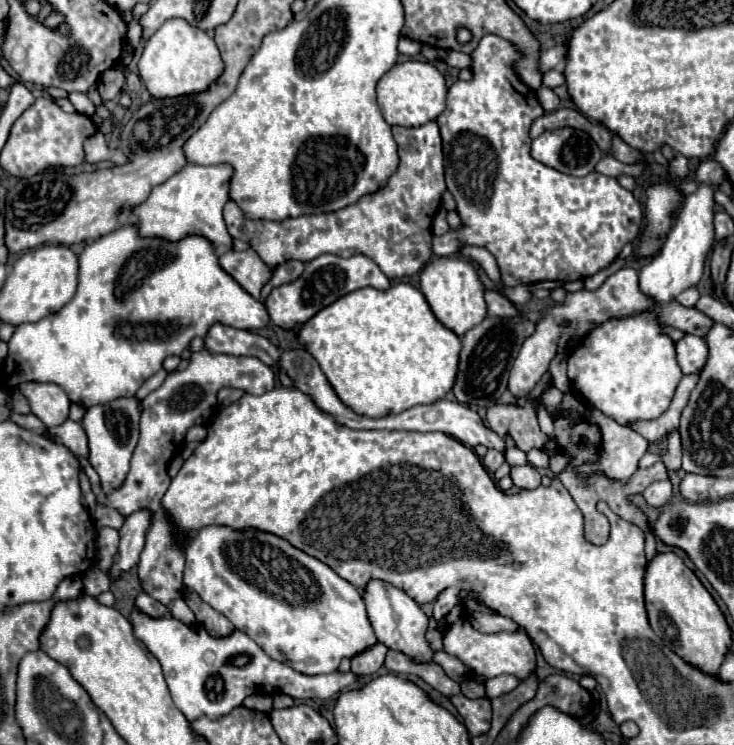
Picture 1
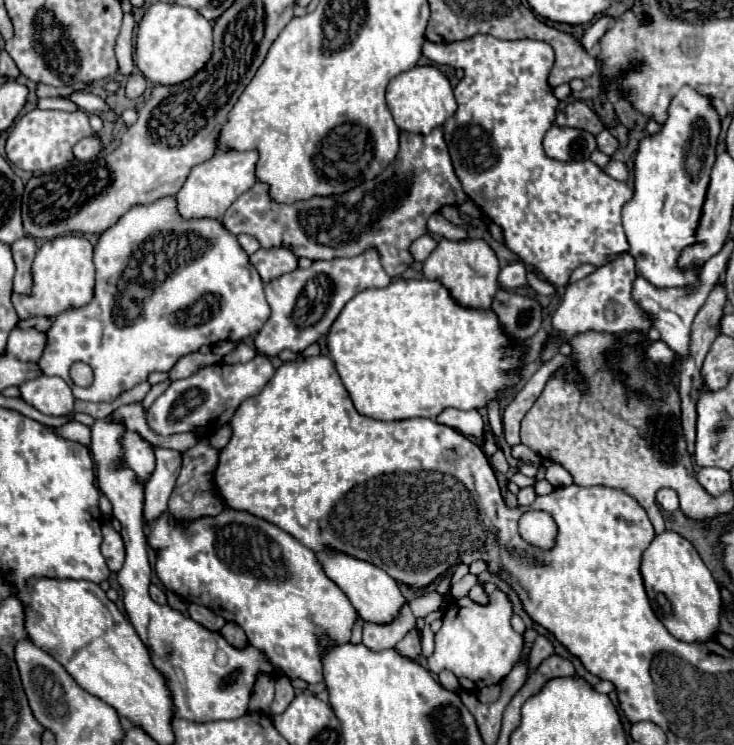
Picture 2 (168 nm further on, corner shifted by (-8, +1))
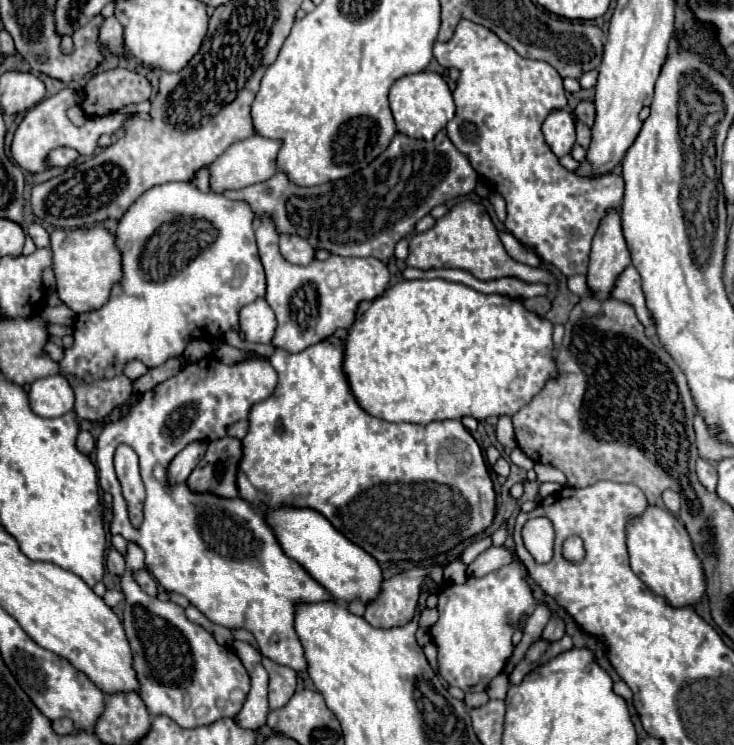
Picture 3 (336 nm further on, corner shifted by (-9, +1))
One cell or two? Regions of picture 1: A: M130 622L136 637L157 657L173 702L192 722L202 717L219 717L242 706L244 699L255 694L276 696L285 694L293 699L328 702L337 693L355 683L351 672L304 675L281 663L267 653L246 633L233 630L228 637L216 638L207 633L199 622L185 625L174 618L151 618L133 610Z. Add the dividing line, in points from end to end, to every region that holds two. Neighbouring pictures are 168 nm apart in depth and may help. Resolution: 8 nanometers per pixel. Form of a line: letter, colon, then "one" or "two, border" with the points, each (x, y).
A: one

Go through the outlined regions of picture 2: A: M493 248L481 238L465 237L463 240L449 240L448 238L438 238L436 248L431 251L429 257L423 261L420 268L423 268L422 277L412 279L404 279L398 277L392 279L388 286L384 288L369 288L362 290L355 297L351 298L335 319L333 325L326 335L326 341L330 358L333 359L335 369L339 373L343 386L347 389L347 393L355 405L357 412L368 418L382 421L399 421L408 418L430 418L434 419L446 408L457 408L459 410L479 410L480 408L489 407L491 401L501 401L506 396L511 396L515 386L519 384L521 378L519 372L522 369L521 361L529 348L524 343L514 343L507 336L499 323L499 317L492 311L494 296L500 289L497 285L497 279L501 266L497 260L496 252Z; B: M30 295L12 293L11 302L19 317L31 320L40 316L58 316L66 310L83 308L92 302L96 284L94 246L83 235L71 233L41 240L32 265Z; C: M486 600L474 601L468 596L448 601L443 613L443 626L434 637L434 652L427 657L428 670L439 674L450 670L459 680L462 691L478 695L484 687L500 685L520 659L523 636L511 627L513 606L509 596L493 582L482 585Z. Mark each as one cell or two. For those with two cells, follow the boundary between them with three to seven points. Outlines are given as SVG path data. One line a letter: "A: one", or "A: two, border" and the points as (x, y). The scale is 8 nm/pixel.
A: two, border (422, 277), (436, 279), (462, 305), (479, 308), (490, 307)
B: one
C: one

